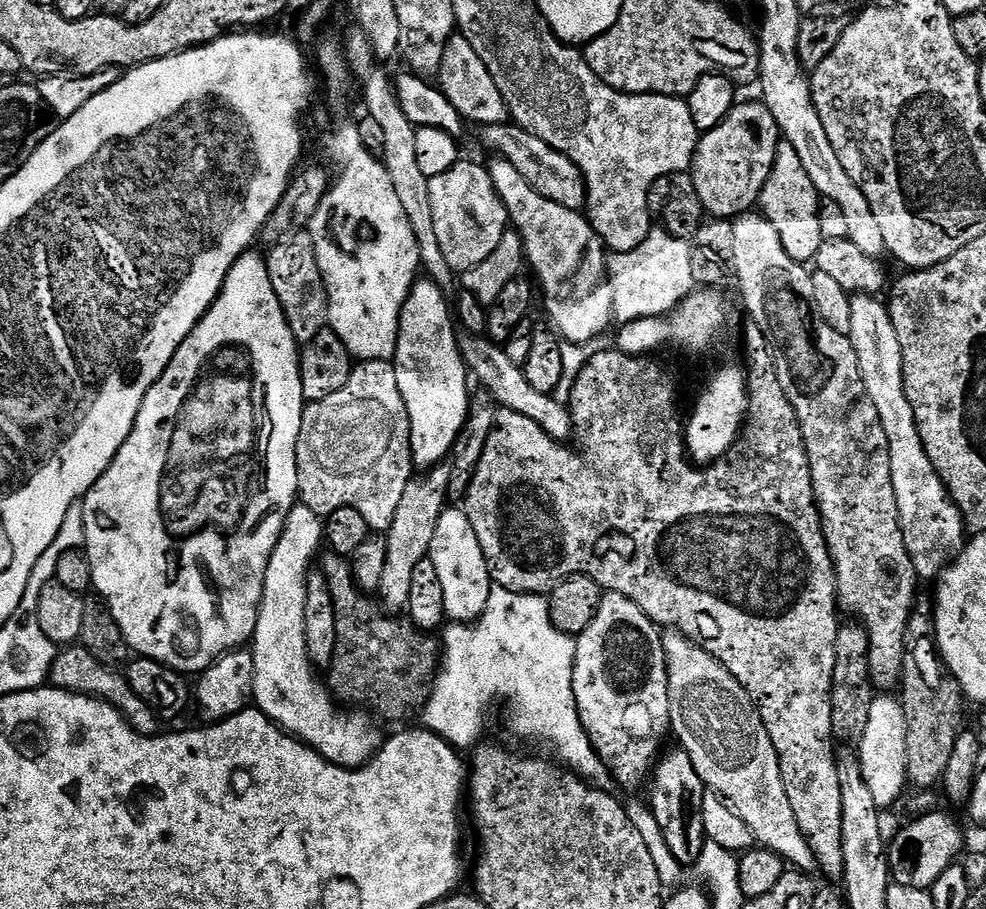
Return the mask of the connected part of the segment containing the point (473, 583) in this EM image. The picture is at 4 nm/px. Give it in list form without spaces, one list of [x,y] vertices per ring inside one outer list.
[[[450,506],[441,511],[429,537],[428,559],[434,564],[442,586],[445,617],[453,623],[468,624],[478,620],[492,593],[492,581],[477,535],[463,509]]]

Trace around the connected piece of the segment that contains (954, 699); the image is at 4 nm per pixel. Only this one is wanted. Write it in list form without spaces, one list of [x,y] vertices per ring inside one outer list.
[[[931,635],[911,637],[910,659],[902,676],[902,703],[908,733],[906,734],[906,758],[908,759],[908,784],[916,788],[936,788],[941,783],[947,762],[954,753],[955,740],[962,731],[960,715],[964,708],[960,705],[962,693],[955,680],[952,679],[945,663],[940,659],[936,641]]]

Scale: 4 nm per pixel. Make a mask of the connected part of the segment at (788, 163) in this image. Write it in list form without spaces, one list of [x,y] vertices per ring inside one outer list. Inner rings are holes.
[[[780,142],[776,148],[776,161],[772,164],[772,177],[764,184],[764,189],[760,192],[760,204],[764,207],[764,212],[768,215],[770,223],[776,227],[776,232],[780,235],[780,244],[784,247],[784,252],[792,260],[813,261],[816,251],[823,243],[823,236],[820,233],[820,206],[821,197],[816,190],[803,192],[800,189],[803,184],[800,179],[803,162],[800,160],[794,146],[787,142]],[[801,196],[805,196],[805,202],[800,201]]]

